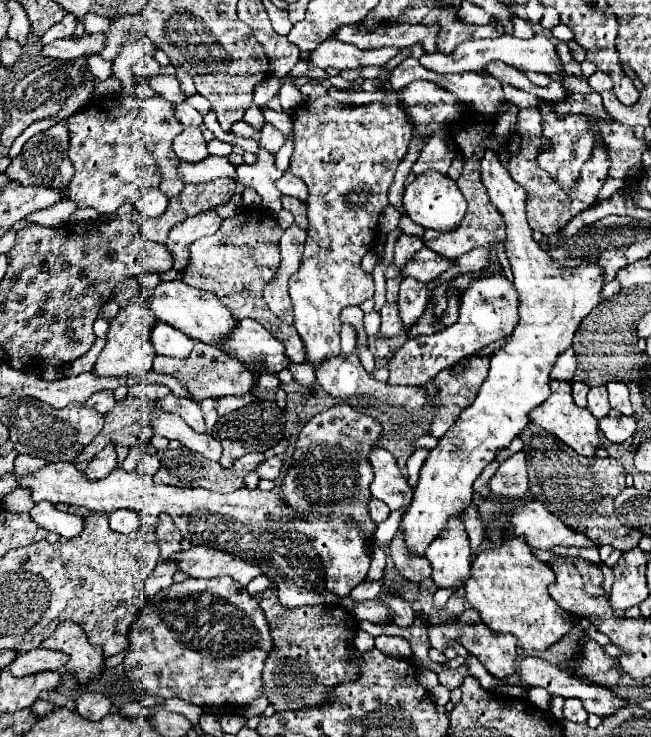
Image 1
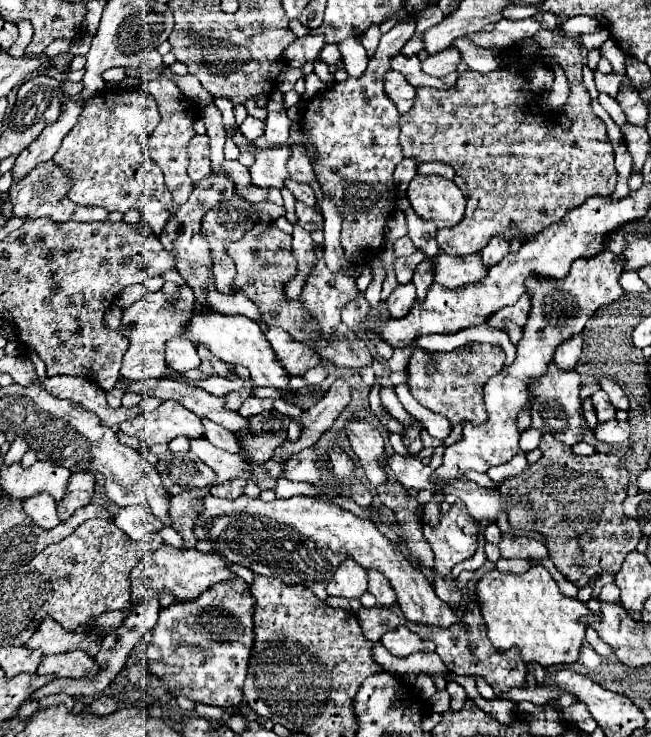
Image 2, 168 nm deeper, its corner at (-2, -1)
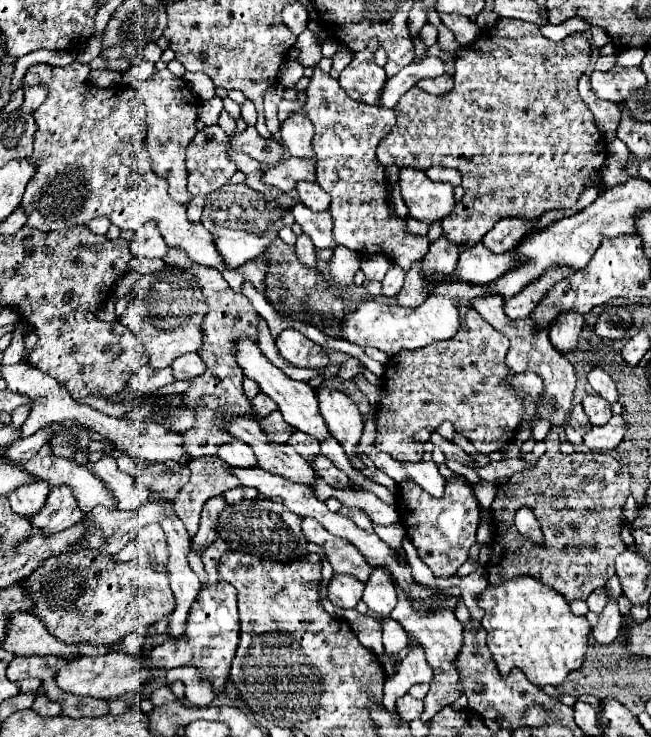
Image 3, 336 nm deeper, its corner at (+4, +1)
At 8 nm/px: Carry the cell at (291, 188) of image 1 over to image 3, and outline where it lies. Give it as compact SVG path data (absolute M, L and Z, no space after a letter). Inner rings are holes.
M298 182L296 184L296 192L300 196L300 200L310 208L310 210L328 210L330 206L330 198L328 194L316 184L316 182Z

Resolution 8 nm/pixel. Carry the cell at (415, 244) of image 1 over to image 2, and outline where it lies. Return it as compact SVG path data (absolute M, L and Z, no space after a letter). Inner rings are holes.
M416 250L414 254L410 256L402 256L402 258L396 258L396 264L394 264L394 272L396 272L396 280L400 284L406 284L412 280L414 276L414 268L424 260L424 252L422 250Z

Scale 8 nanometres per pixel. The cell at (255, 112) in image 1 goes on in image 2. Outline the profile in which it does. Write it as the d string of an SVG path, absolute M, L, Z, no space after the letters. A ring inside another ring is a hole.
M248 116L242 124L240 124L240 132L248 138L248 140L256 140L256 138L260 138L262 134L264 134L264 122L262 120L258 120L258 118L252 118L252 116Z

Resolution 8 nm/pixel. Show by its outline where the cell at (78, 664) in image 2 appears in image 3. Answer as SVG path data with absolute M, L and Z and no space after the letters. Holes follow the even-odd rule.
M108 652L104 656L76 656L56 672L56 682L62 690L96 698L112 698L126 692L136 692L150 678L152 674L146 670L146 664L142 664L140 658L122 652Z

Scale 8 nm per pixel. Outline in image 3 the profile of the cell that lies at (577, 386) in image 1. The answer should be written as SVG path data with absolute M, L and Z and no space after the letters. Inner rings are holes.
M576 404L570 412L570 420L566 424L566 440L572 444L582 444L582 436L590 430L588 416L582 410L582 404Z

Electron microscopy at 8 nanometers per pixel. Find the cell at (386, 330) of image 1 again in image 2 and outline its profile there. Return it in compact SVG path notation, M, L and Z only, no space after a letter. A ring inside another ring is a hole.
M414 284L398 286L398 288L390 294L390 298L386 300L388 310L390 310L390 316L392 316L392 318L406 316L406 312L410 312L414 300L416 300L416 288L414 288Z

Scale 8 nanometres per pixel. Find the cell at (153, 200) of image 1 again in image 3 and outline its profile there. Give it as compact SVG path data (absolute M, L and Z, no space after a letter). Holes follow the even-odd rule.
M146 222L132 240L132 254L146 258L162 258L166 254L166 242L156 222Z

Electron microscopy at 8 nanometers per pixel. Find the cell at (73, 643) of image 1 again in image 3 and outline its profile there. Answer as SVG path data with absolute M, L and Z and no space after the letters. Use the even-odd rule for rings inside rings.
M30 612L12 614L6 642L2 642L2 648L8 652L14 652L18 656L32 656L32 654L88 654L88 656L100 656L106 654L106 646L94 646L94 644L64 644L56 640L44 624Z

